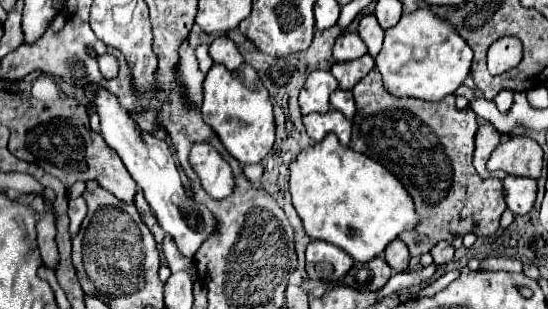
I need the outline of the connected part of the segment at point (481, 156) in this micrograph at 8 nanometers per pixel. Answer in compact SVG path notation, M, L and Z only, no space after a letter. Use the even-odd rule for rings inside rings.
M489 124L479 126L477 136L475 136L475 160L473 160L473 164L475 164L477 173L483 179L491 176L503 180L503 178L507 176L505 172L489 172L489 170L485 168L485 164L487 164L491 153L495 150L495 146L499 144L499 140L501 140L501 134L497 134L494 126L489 126Z

